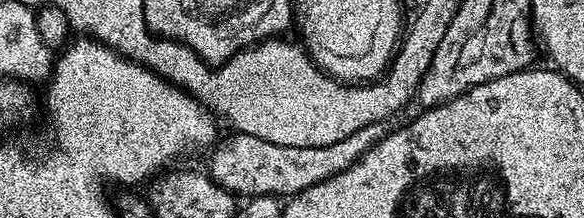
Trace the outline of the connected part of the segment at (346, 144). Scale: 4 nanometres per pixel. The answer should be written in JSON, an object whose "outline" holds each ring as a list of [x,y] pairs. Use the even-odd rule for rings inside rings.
{"outline":[[[379,121],[326,147],[282,147],[249,133],[236,131],[231,134],[233,137],[226,138],[224,142],[221,140],[211,150],[213,153],[210,176],[217,185],[221,185],[233,195],[241,198],[244,196],[244,199],[273,195],[288,199],[304,189],[309,189],[311,185],[317,185],[346,171],[358,158],[366,155],[370,147],[377,145],[385,132],[385,122]]]}

